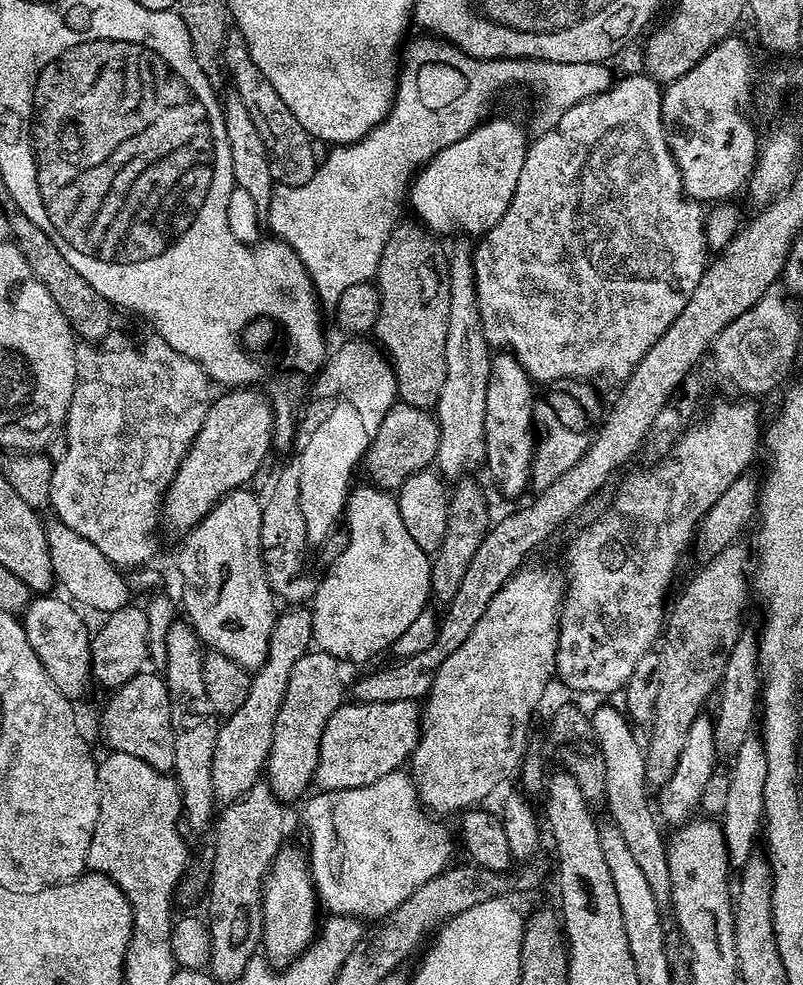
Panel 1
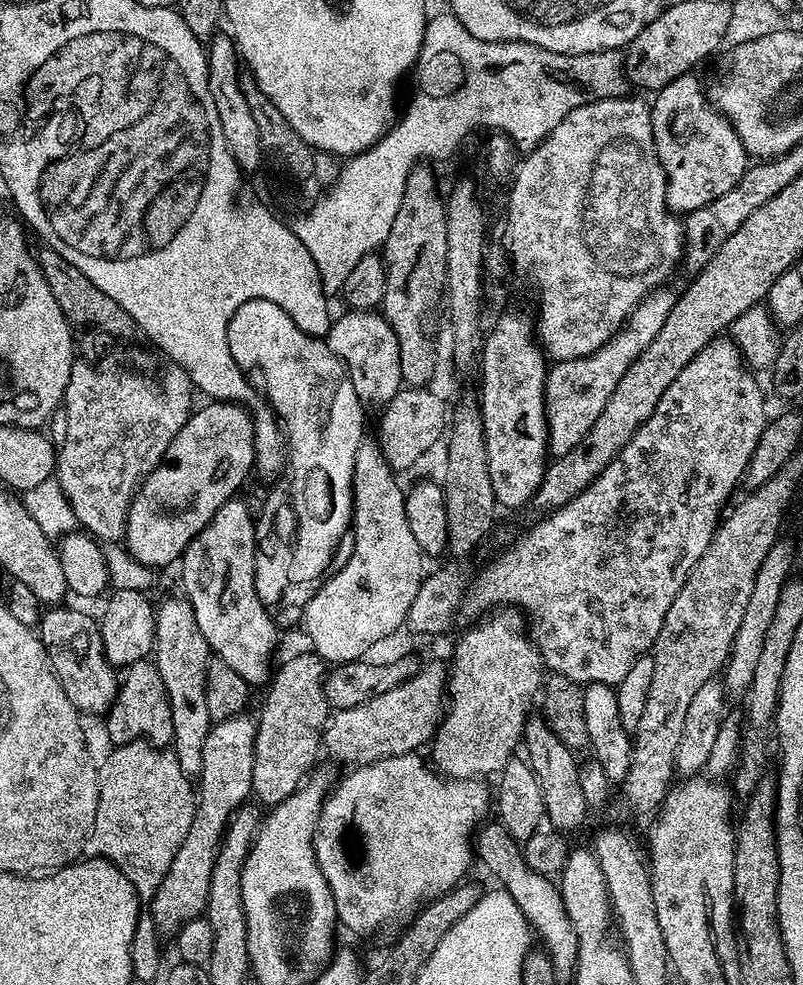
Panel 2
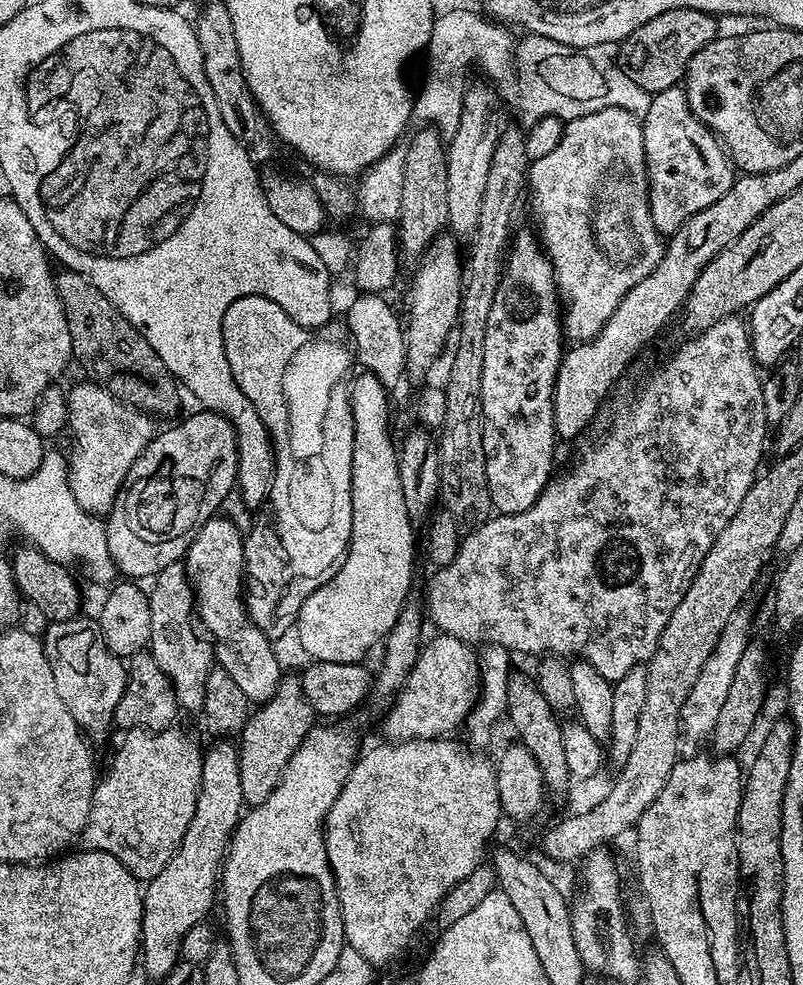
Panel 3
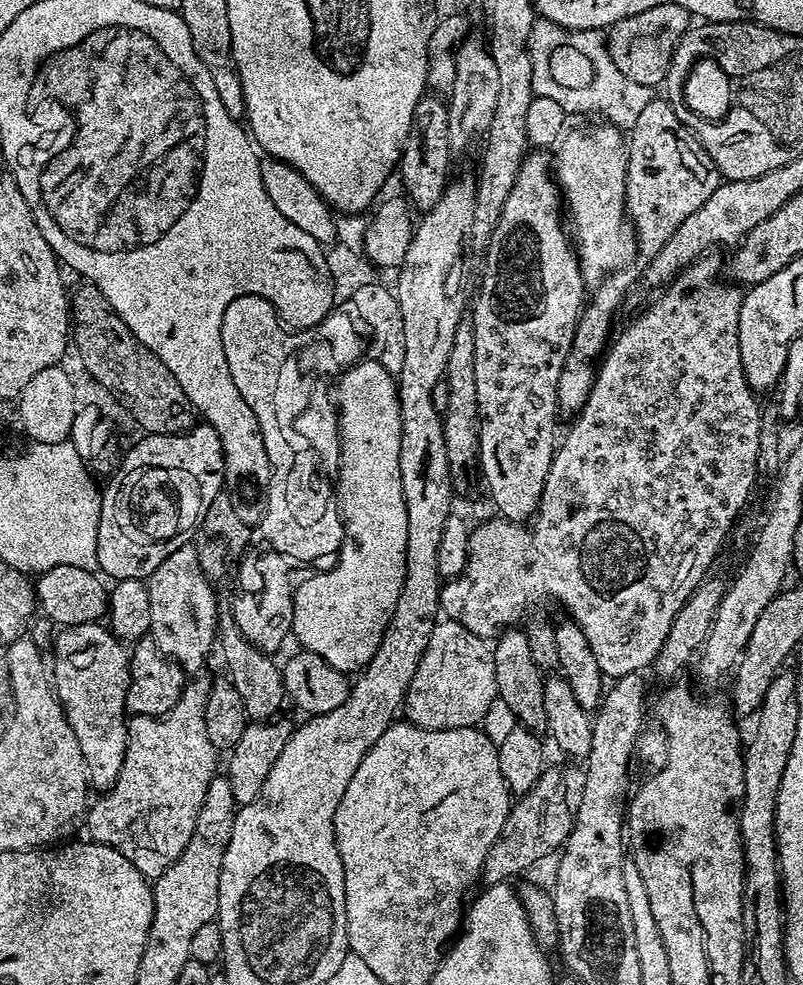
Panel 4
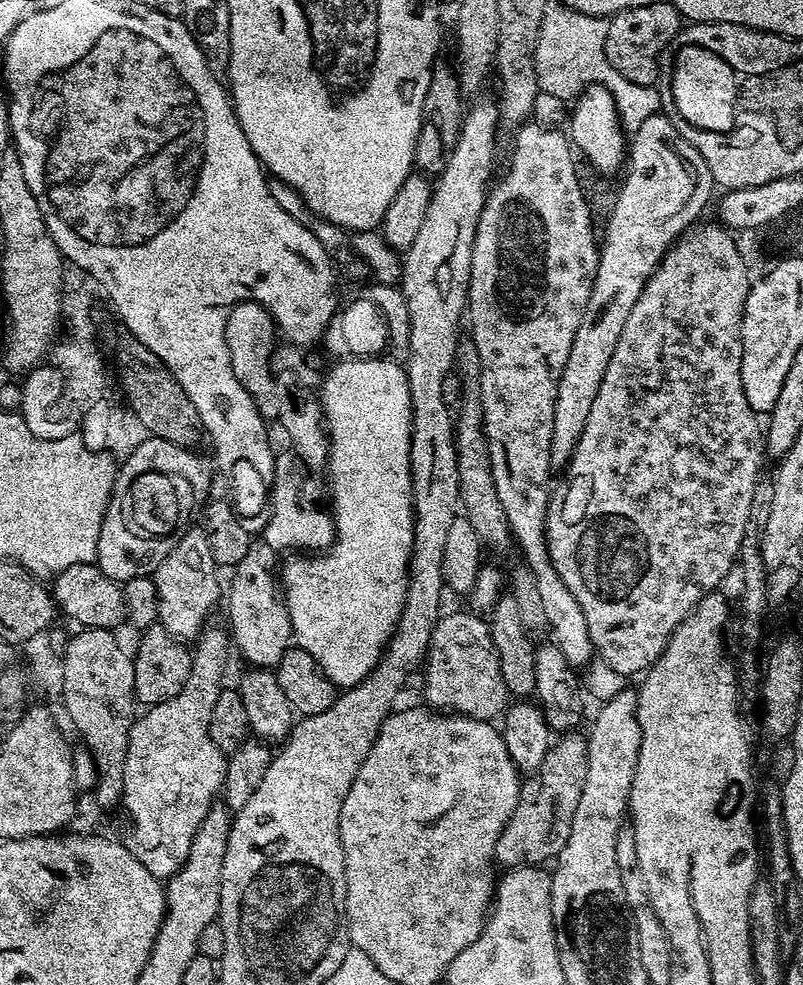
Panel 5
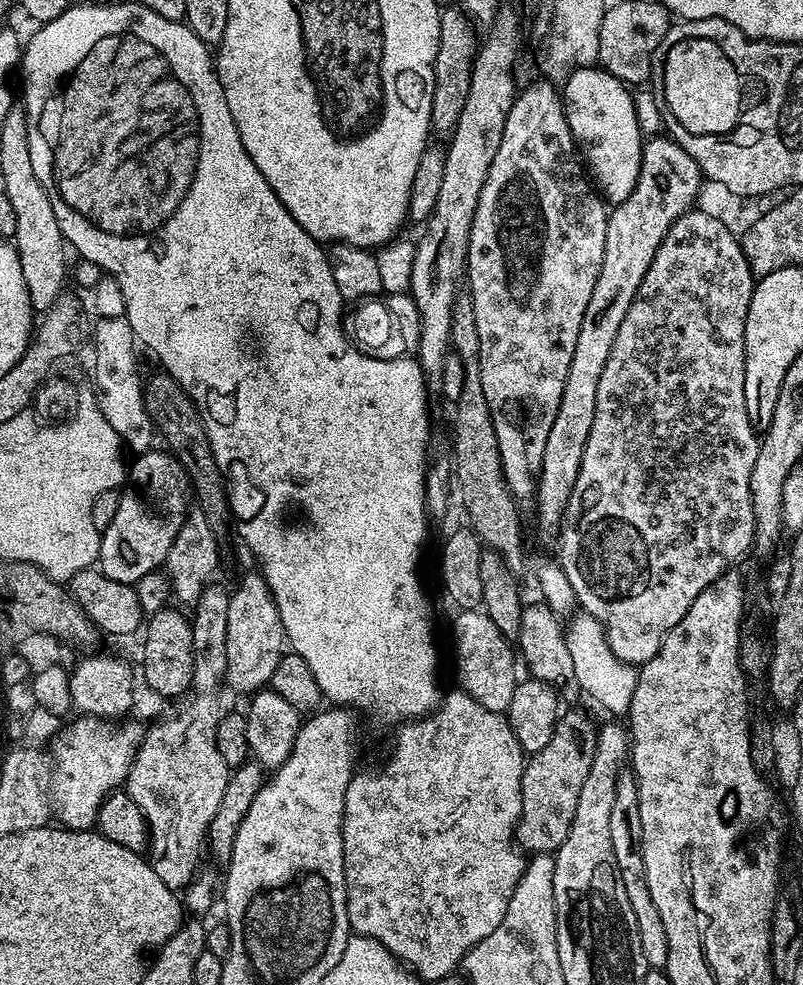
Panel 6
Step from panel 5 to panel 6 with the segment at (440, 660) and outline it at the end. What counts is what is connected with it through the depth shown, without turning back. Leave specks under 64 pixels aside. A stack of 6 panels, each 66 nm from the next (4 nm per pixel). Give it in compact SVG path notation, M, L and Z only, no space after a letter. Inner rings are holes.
M460 610L452 620L452 652L456 655L456 680L459 691L477 700L486 710L507 713L510 698L518 683L517 657L507 637L490 622L483 610Z

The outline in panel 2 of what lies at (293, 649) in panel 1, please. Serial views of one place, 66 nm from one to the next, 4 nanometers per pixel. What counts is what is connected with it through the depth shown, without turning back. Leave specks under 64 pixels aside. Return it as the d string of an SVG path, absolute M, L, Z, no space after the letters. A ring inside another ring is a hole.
M248 714L231 716L229 720L221 720L213 723L211 730L206 734L206 746L202 746L202 770L198 777L198 795L196 797L196 813L194 814L194 822L190 822L190 830L186 830L186 838L182 838L182 846L178 850L178 854L174 854L174 862L170 862L170 870L166 870L166 878L162 878L162 882L158 886L158 890L152 893L150 901L150 919L156 923L156 931L161 934L175 934L187 920L195 920L205 911L208 903L208 895L210 894L210 874L214 874L214 862L216 861L216 851L220 848L220 843L224 837L224 831L228 829L230 818L235 812L245 807L246 801L252 796L252 779L254 778L254 742L256 741L256 720L248 717Z

